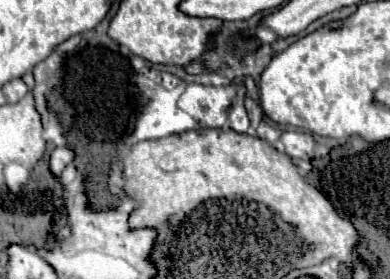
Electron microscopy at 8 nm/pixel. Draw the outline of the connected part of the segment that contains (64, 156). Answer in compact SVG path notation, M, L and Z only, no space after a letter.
M62 147L62 149L56 149L52 155L50 155L50 173L60 181L60 175L62 175L62 171L64 171L64 167L66 165L70 165L72 163L72 151L68 151L66 147Z

